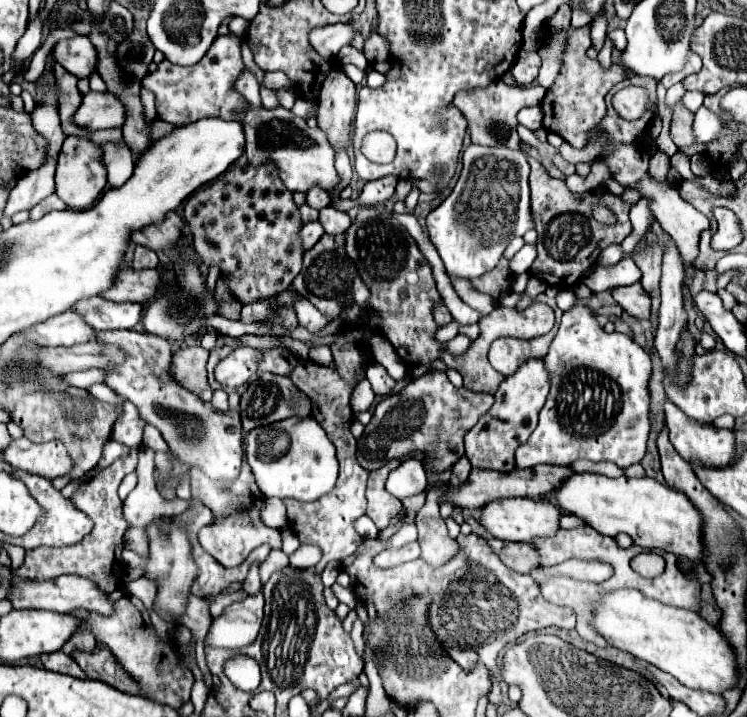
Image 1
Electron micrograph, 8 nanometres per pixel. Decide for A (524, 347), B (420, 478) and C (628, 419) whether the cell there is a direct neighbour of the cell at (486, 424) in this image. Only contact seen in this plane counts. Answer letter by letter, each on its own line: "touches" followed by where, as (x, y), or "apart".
A: touches (523, 363)
B: apart
C: touches (538, 412)

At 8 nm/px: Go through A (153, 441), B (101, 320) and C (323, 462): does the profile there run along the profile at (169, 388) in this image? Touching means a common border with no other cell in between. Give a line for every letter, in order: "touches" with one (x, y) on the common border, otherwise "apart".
A: touches (161, 434)
B: touches (114, 329)
C: touches (242, 446)

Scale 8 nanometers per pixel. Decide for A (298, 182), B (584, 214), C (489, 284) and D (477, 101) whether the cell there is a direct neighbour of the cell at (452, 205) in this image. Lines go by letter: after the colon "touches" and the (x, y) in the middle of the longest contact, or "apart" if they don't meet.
A: apart
B: touches (529, 171)
C: touches (489, 270)
D: touches (495, 146)

